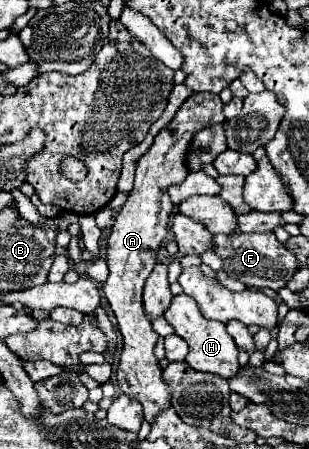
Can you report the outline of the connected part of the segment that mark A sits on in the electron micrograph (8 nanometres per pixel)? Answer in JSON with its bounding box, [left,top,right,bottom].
[102,92,224,424]

